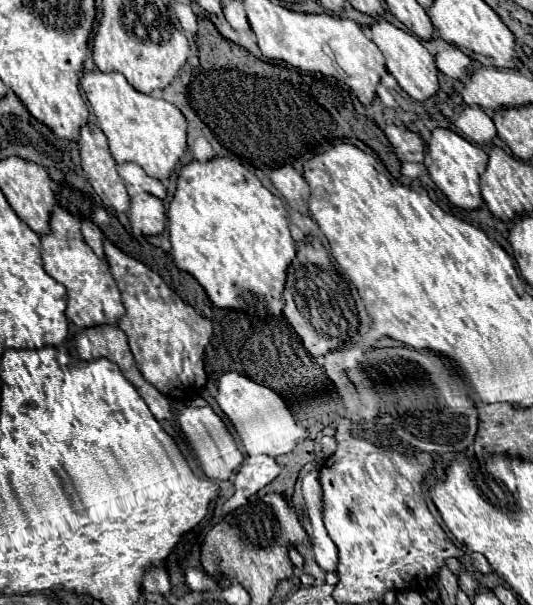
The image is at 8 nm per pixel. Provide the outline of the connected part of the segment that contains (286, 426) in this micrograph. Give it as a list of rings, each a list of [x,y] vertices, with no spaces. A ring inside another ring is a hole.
[[[227,372],[219,378],[217,402],[219,402],[219,408],[233,422],[249,456],[267,454],[271,458],[277,458],[281,454],[289,454],[297,446],[297,442],[305,436],[303,428],[297,426],[295,418],[291,416],[289,408],[279,398],[279,394],[275,394],[271,388],[265,388],[237,372]]]

